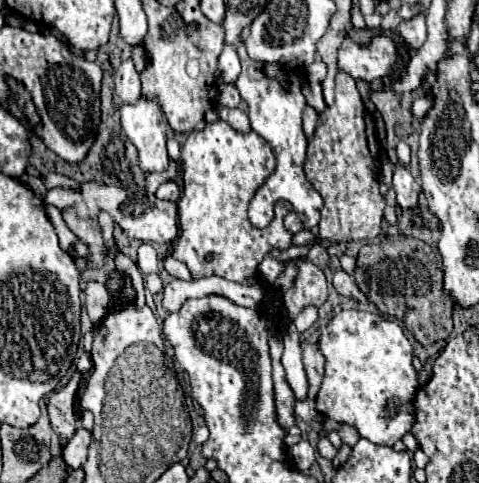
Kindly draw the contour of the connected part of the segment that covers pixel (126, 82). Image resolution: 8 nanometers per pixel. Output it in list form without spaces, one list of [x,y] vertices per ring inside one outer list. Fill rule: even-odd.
[[[131,59],[123,61],[119,65],[119,69],[115,71],[115,93],[121,99],[121,103],[133,103],[141,99],[141,81],[139,81],[139,73],[135,71],[135,65]]]

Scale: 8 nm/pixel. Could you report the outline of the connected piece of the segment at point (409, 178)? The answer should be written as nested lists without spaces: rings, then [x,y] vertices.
[[[397,163],[395,173],[393,173],[393,187],[397,193],[397,203],[403,211],[407,209],[415,209],[419,203],[419,193],[421,193],[421,185],[413,179],[413,175]]]

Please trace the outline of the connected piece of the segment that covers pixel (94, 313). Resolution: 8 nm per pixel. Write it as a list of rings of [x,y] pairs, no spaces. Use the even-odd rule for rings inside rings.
[[[87,281],[83,293],[85,293],[85,307],[89,311],[89,317],[93,325],[97,325],[105,317],[105,311],[109,305],[109,291],[99,281]]]

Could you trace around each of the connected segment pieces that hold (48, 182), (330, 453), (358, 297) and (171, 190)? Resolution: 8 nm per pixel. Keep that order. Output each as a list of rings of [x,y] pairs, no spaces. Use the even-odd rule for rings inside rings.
[[[47,173],[47,175],[43,175],[41,179],[43,179],[43,183],[45,183],[47,189],[59,187],[59,185],[61,185],[61,187],[69,187],[69,189],[77,189],[77,187],[79,187],[73,179],[65,177],[65,175],[59,175],[59,173]]]
[[[321,437],[321,439],[319,439],[319,443],[317,443],[317,451],[319,451],[319,455],[325,457],[325,459],[333,459],[335,453],[337,453],[337,449],[331,445],[331,441],[329,441],[327,437]]]
[[[335,271],[335,275],[333,275],[333,287],[337,289],[339,295],[351,297],[351,299],[355,299],[359,303],[367,303],[367,297],[359,291],[359,287],[353,281],[353,277],[347,275],[345,271]]]
[[[165,181],[159,189],[157,189],[157,197],[159,199],[167,199],[167,201],[177,201],[179,199],[179,185],[175,181]]]

